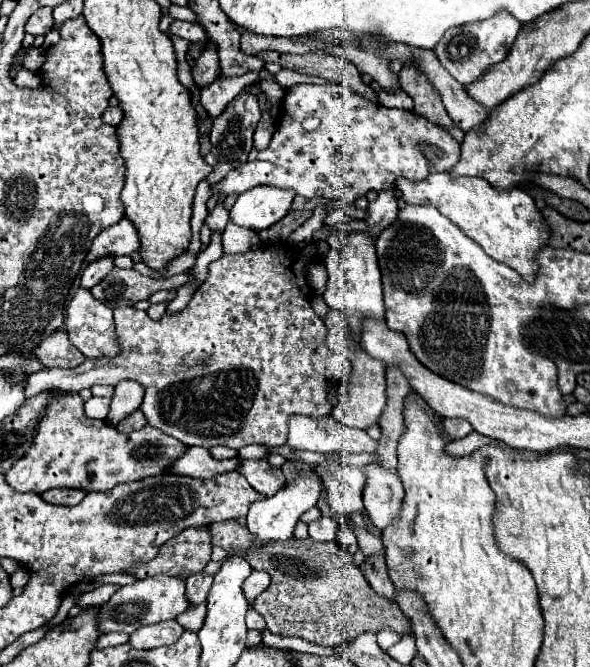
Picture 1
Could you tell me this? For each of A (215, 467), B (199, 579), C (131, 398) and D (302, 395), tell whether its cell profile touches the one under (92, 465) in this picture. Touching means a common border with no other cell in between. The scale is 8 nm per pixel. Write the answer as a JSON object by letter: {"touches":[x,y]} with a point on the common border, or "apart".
{"A":{"touches":[174,460]},"B":"apart","C":{"touches":[108,424]},"D":{"touches":[168,434]}}

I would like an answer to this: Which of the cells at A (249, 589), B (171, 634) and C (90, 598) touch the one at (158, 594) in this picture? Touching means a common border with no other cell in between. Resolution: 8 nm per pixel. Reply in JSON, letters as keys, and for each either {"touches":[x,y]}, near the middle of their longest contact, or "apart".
{"A":"apart","B":{"touches":[151,624]},"C":{"touches":[110,597]}}

